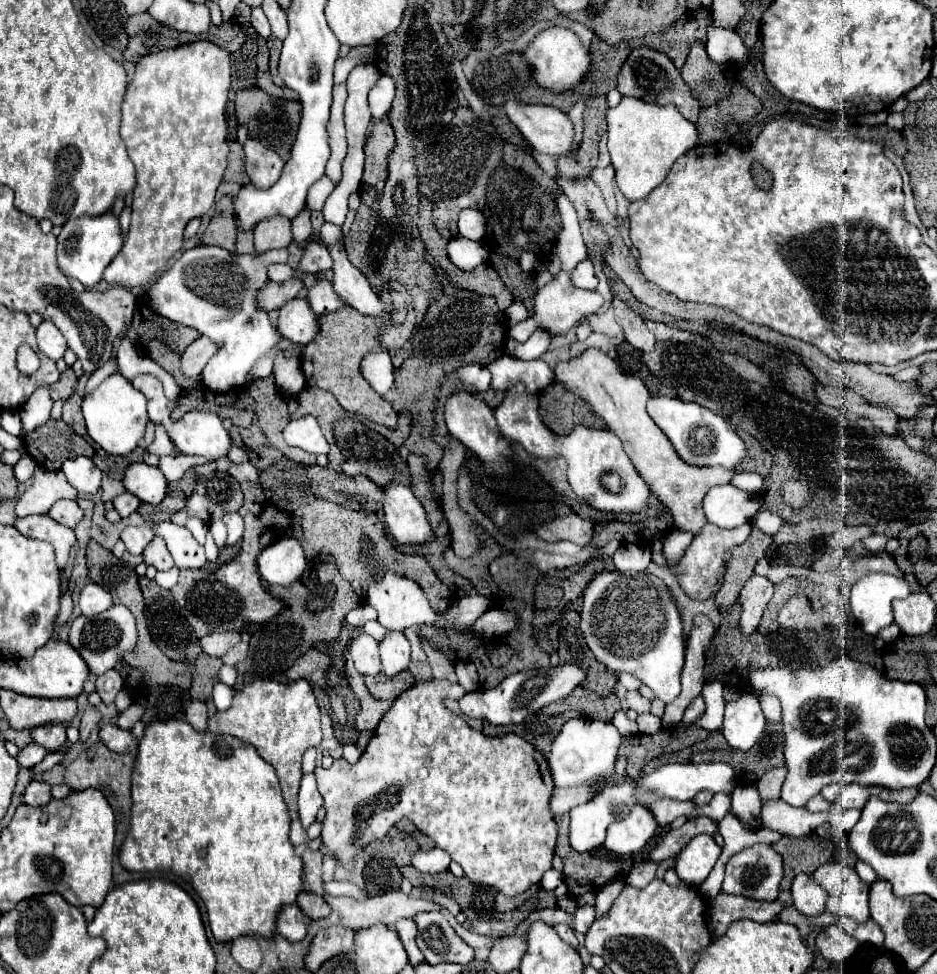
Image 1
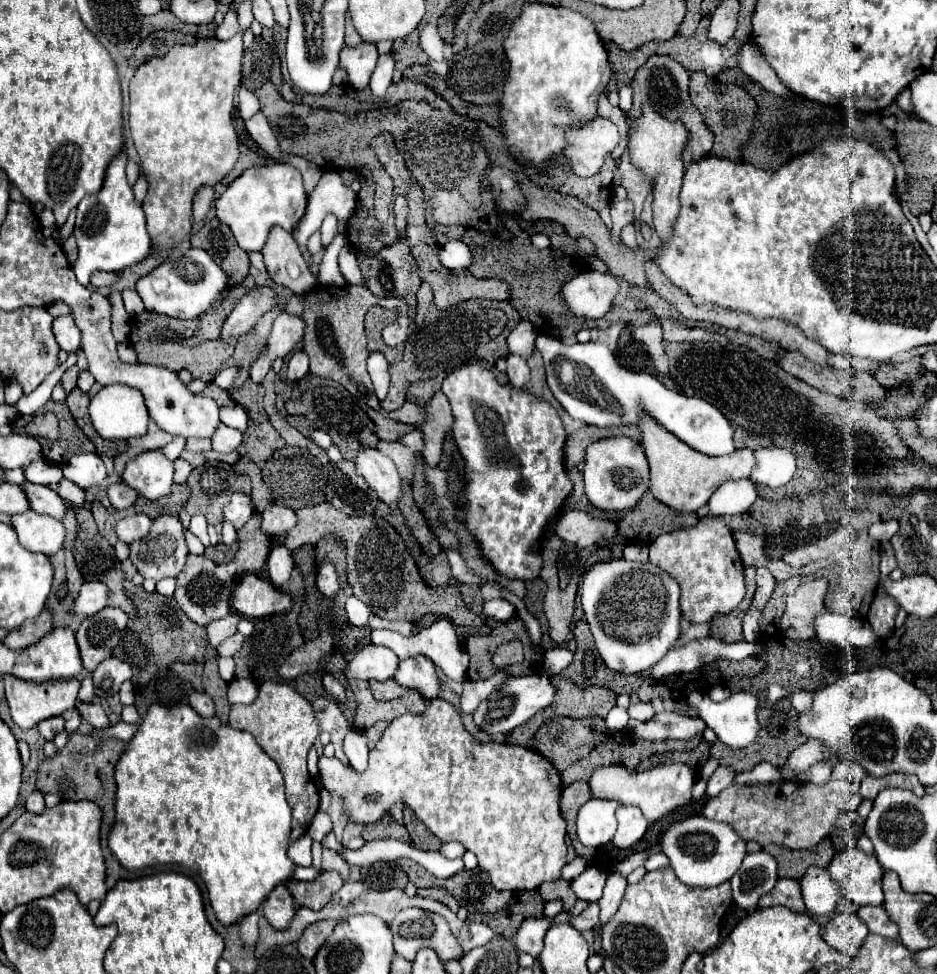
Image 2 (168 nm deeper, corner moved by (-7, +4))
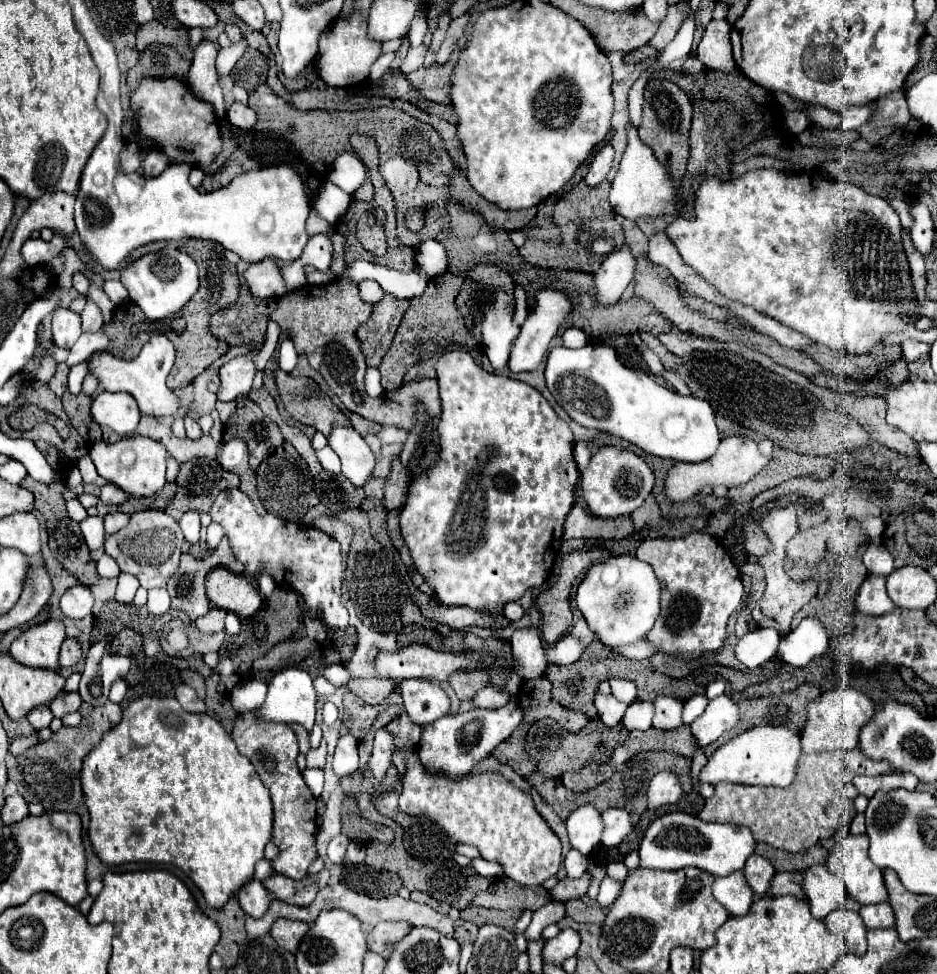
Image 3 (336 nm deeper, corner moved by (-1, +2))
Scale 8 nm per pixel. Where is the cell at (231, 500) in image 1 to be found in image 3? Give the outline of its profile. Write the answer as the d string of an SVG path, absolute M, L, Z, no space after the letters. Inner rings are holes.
M196 458L180 466L176 484L178 492L168 504L166 514L180 520L188 510L208 512L222 490L240 486L240 478L234 472L226 472L216 460Z

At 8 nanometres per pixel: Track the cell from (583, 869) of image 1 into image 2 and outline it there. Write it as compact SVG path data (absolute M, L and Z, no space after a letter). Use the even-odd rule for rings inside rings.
M572 782L570 786L566 786L562 790L562 802L560 802L560 810L562 810L562 818L568 824L568 836L572 840L572 846L576 848L576 854L588 858L594 862L596 850L588 850L586 846L580 844L578 836L576 836L576 814L580 810L582 804L586 804L590 800L590 792L588 792L588 784L586 782Z

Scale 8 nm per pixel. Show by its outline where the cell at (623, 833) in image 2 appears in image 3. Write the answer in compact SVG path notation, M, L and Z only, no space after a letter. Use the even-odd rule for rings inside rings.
M610 808L602 812L602 820L606 824L606 830L602 832L602 844L606 848L618 846L632 832L630 814L622 812L622 808Z

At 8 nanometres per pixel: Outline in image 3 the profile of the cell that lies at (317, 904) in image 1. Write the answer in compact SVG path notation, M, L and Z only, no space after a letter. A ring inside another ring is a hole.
M324 868L314 876L304 876L302 880L290 880L282 874L274 874L272 878L264 880L264 884L274 894L276 900L294 906L308 906L316 898L318 890L328 884L328 878L330 878L330 870Z

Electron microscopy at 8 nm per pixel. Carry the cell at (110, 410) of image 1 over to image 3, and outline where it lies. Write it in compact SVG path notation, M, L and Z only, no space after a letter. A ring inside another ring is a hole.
M100 392L92 402L92 414L102 428L106 426L122 436L132 436L140 422L138 404L126 392Z

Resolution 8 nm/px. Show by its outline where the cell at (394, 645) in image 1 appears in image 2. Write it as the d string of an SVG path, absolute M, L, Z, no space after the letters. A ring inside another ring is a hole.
M424 656L400 660L400 670L396 672L394 680L400 686L418 692L426 700L440 698L440 680L436 676L434 664Z

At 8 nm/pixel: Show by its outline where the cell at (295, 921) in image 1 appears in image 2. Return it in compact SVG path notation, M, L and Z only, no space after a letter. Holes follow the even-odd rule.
M278 884L262 902L262 912L266 916L266 920L278 928L284 930L284 926L288 926L292 914L296 912L296 904L288 892L288 888L284 884Z

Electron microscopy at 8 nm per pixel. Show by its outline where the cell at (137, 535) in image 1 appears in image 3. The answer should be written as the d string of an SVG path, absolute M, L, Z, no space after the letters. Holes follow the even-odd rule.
M110 512L110 514L104 516L104 530L106 530L106 534L114 534L114 532L126 528L128 522L130 522L130 516L128 514Z

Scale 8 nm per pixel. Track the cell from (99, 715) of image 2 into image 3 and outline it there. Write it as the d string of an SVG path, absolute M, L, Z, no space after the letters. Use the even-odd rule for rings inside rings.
M62 692L52 704L50 710L56 718L62 718L70 712L78 712L80 710L80 694L78 692Z

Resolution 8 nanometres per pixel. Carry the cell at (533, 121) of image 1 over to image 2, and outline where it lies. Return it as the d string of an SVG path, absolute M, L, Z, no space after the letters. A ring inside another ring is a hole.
M596 118L592 122L588 122L588 126L582 126L582 128L572 128L568 130L568 142L570 146L566 148L566 158L568 162L572 164L572 172L580 178L590 178L594 174L600 172L604 160L612 154L612 150L618 146L620 142L620 132L616 128L616 124L612 124L610 120L606 118Z

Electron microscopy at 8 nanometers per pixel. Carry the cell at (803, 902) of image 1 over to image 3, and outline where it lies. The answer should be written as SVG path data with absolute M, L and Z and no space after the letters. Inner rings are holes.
M810 866L804 872L804 882L802 882L802 890L806 894L806 900L810 904L812 914L822 920L826 918L832 910L840 908L840 904L844 902L846 894L846 886L842 882L842 878L834 876L828 868L824 866Z

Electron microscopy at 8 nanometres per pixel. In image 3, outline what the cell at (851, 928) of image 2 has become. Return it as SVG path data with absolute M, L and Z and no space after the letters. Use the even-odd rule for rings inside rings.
M838 908L824 918L824 924L830 932L844 938L848 952L852 952L852 954L866 952L866 928L864 928L858 912Z

